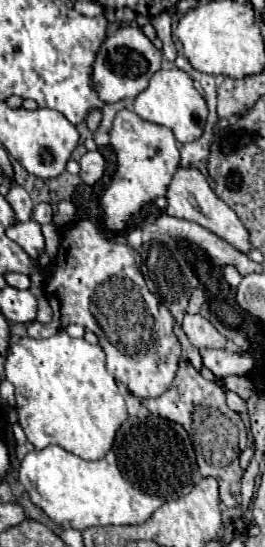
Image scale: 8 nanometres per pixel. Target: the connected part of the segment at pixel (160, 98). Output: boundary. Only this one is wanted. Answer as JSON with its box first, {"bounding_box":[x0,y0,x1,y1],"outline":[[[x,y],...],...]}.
{"bounding_box":[135,67,207,143],"outline":[[[171,67],[171,69],[159,69],[151,77],[149,87],[135,97],[135,113],[145,121],[169,127],[179,143],[191,143],[199,139],[203,133],[207,121],[207,103],[203,95],[195,89],[193,79],[185,71]]]}

